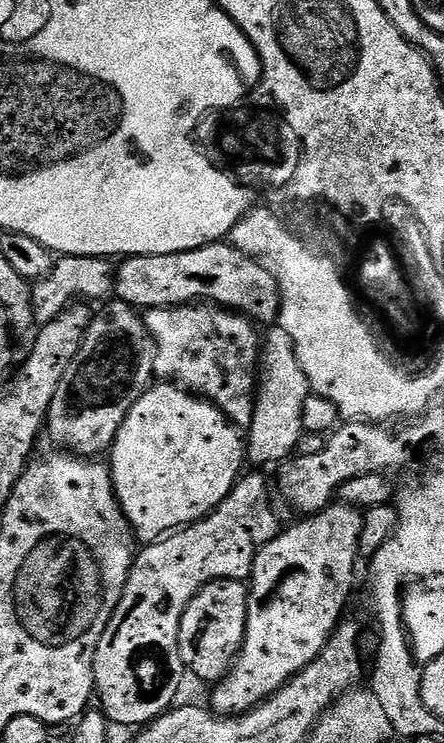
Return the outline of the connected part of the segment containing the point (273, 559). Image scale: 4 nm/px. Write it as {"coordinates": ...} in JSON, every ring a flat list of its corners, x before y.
{"coordinates":[[339,502,322,509,321,512,307,518,300,518,293,528,285,527,280,535,270,541,266,546,262,546,254,558,254,566,250,577,250,591,248,594,248,625,244,635,244,647,240,650,240,655,232,662,228,674,223,680,215,685,212,692,211,711,221,716,234,716,241,712,249,712,252,708,257,708,259,704,264,703,268,697,273,696,278,689,283,688,292,677,297,676,303,668,310,666,318,658,320,651,328,645,328,639,336,631,336,625,341,623,345,615,344,607,348,604,348,599,352,596,352,583,356,580,356,559,361,559,360,535,362,534,363,515,355,508,349,508,346,504]]}

